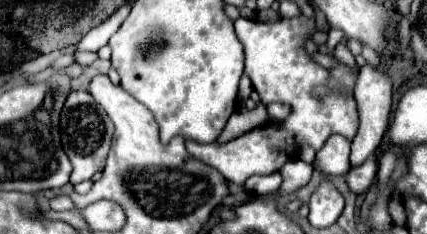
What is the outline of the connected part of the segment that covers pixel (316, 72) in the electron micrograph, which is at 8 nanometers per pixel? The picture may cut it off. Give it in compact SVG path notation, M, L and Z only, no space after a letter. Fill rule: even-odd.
M240 16L234 20L234 28L244 44L246 74L254 90L260 94L260 102L264 106L272 102L288 104L290 114L280 124L254 128L226 144L198 144L194 140L186 140L186 148L192 156L216 168L228 182L244 186L244 182L254 174L278 172L282 164L286 164L286 160L294 160L297 157L296 150L303 145L320 150L332 134L342 134L350 140L356 136L358 108L354 96L350 92L330 90L328 70L316 64L304 50L304 42L320 30L316 26L314 16L280 18L274 22L260 22Z

